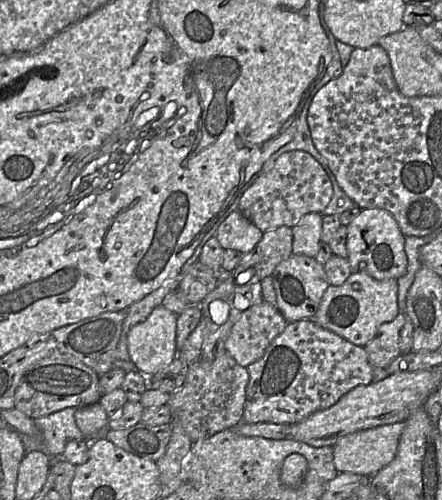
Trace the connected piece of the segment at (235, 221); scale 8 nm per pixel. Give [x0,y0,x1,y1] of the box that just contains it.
[214,210,263,254]

